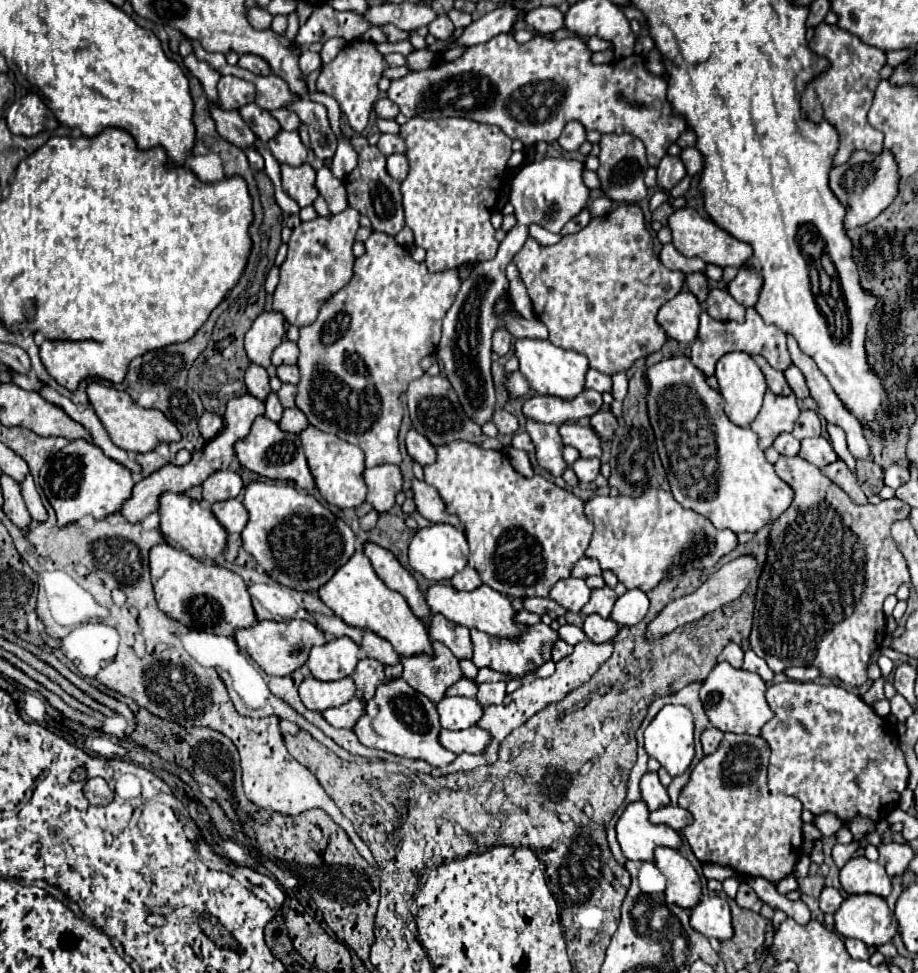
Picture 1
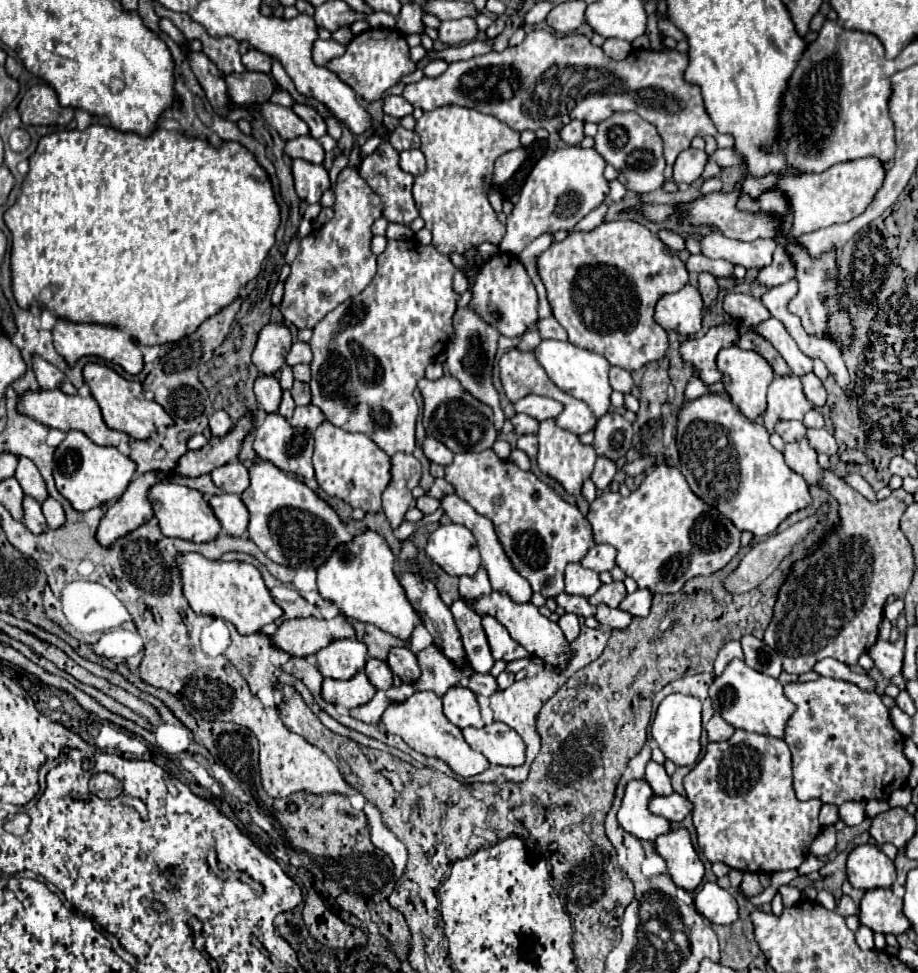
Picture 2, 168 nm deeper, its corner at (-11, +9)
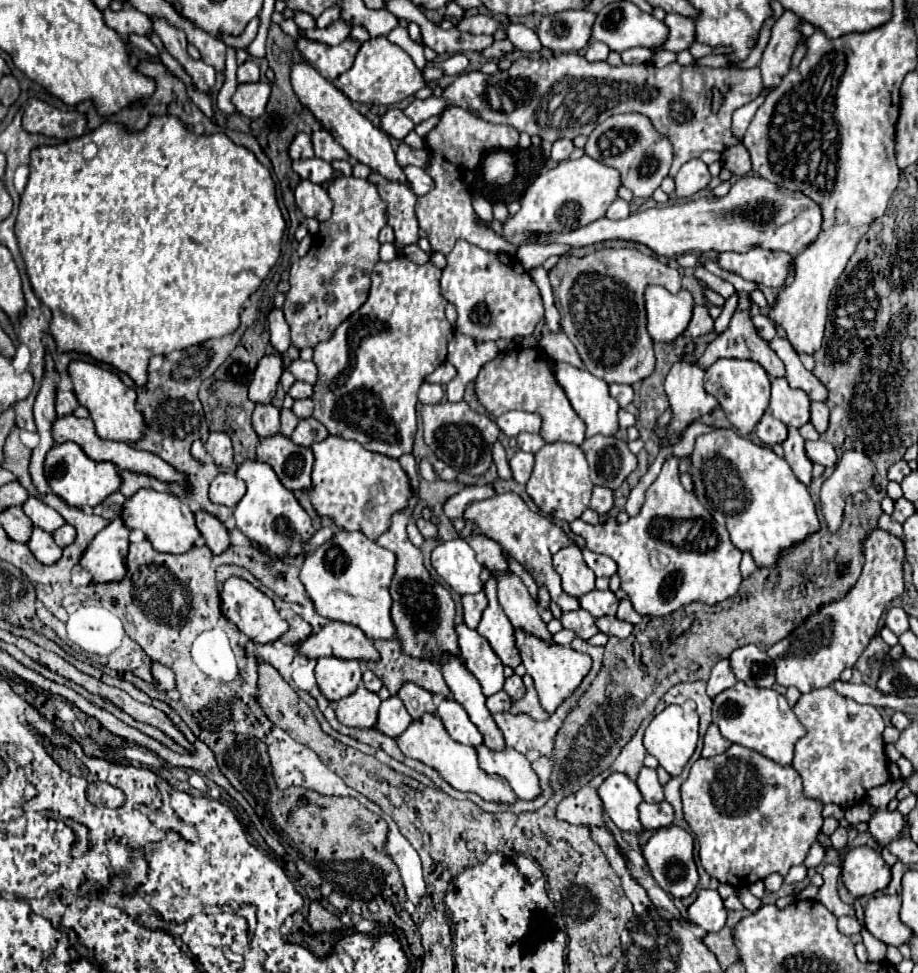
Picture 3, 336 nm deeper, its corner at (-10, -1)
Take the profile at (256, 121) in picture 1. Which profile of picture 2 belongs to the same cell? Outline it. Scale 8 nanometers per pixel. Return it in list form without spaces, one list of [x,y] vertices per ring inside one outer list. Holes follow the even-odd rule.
[[[262,102],[262,104],[252,104],[252,110],[260,112],[262,118],[274,128],[278,130],[278,134],[282,136],[282,140],[290,140],[294,136],[302,136],[308,134],[308,126],[304,120],[300,120],[292,108],[284,108],[280,104],[274,102]]]

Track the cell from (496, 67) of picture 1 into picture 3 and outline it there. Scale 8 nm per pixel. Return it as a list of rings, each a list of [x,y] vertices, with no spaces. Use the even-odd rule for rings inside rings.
[[[561,54],[553,56],[549,60],[533,60],[533,58],[521,58],[511,64],[507,72],[495,72],[491,76],[483,72],[463,72],[455,78],[451,86],[443,90],[443,100],[441,98],[427,98],[427,100],[415,100],[405,108],[405,114],[415,122],[423,122],[431,116],[437,116],[445,106],[459,106],[463,110],[469,110],[477,114],[479,118],[495,124],[507,124],[515,126],[519,132],[527,132],[529,136],[537,134],[543,140],[555,142],[559,138],[575,138],[577,134],[589,136],[591,130],[607,120],[613,114],[623,114],[623,112],[641,112],[651,118],[653,126],[671,140],[675,156],[673,156],[673,166],[669,176],[673,178],[677,170],[691,158],[699,158],[705,150],[715,150],[723,152],[725,148],[739,144],[737,138],[731,134],[731,114],[739,106],[749,104],[761,94],[761,72],[759,68],[751,70],[737,70],[737,68],[709,68],[709,66],[681,66],[677,62],[667,64],[665,68],[655,68],[647,64],[631,64],[631,66],[611,66],[607,62],[585,62],[583,56],[579,54]],[[713,90],[719,90],[723,94],[723,102],[719,110],[715,112],[713,106]]]

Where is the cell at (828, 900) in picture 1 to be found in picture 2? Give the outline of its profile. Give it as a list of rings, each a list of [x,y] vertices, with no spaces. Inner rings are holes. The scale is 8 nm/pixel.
[[[842,896],[840,898],[840,902],[838,902],[838,906],[836,906],[836,912],[840,914],[840,916],[852,916],[852,914],[856,914],[858,912],[858,906],[854,904],[854,900],[850,898],[850,896]]]

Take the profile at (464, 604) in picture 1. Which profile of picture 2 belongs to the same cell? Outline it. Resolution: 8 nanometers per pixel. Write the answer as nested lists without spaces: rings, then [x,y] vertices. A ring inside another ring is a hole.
[[[492,590],[492,594],[488,596],[480,596],[480,598],[474,598],[474,600],[466,600],[466,598],[460,598],[470,610],[478,612],[480,616],[494,616],[502,626],[506,626],[506,630],[510,632],[510,636],[522,644],[532,656],[540,656],[544,660],[544,664],[556,664],[556,666],[562,666],[566,664],[568,656],[570,656],[570,648],[568,648],[568,642],[560,630],[560,626],[556,622],[552,622],[550,618],[542,616],[538,612],[538,608],[532,604],[532,602],[524,602],[524,604],[518,604],[514,602],[508,594],[502,594],[498,590]]]

